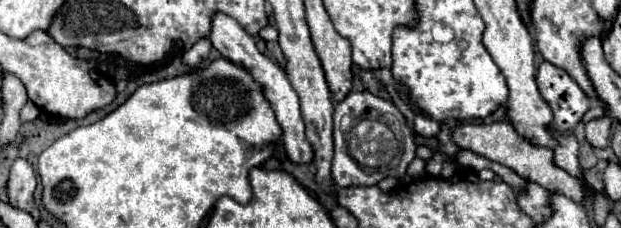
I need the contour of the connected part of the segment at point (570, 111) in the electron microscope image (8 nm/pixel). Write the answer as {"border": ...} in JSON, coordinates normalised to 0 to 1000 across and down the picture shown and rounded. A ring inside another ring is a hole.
{"border":[[[873,268],[873,285],[866,294],[863,373],[873,434],[892,496],[886,566],[924,566],[950,469],[950,425],[931,382],[931,364],[908,303],[882,268]]]}

